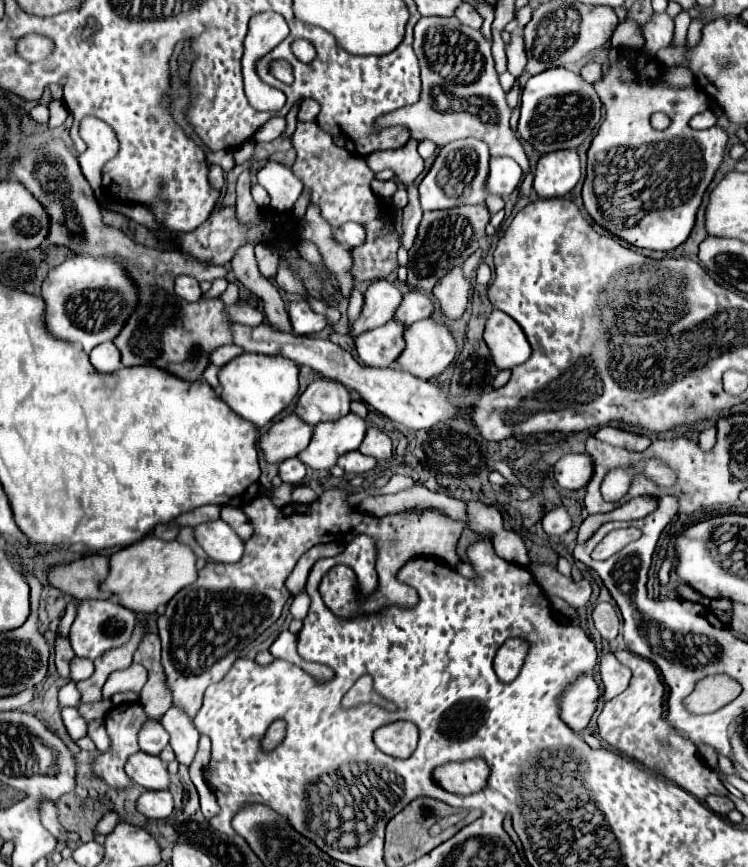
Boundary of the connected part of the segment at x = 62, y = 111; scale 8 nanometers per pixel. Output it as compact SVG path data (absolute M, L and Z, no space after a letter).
M51 100L51 118L49 118L49 126L59 126L65 122L67 118L67 106L63 100Z

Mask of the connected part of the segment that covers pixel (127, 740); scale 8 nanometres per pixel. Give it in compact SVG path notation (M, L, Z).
M133 702L133 704L119 704L119 706L113 706L107 716L105 716L105 726L107 726L107 734L111 738L111 748L101 752L93 764L91 764L91 774L97 776L99 780L103 780L109 788L113 790L125 790L125 788L133 788L135 782L125 774L125 762L129 760L129 756L137 754L141 748L139 748L139 742L137 742L137 734L141 732L143 724L149 720L149 716L145 714L143 710L143 704L141 702Z

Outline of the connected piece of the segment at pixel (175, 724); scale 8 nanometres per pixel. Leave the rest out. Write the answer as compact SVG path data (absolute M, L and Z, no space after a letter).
M173 706L165 712L161 724L165 726L165 730L171 736L171 748L175 750L177 760L181 764L189 766L195 760L195 754L199 748L197 728L191 724L187 714L183 714L181 710L175 710Z

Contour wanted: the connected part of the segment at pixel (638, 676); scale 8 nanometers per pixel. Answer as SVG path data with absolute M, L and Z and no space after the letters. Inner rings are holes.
M621 650L615 654L617 660L631 668L633 678L629 682L629 688L615 696L613 700L605 702L601 714L599 714L599 736L617 748L619 752L635 758L637 762L645 764L647 768L667 776L673 780L677 786L687 790L689 794L697 796L699 800L705 800L709 794L723 794L727 796L727 788L723 786L719 774L711 768L707 768L699 758L697 758L697 746L691 740L683 740L681 734L663 718L663 694L665 686L661 682L661 676L647 658L641 658L629 650ZM661 740L669 742L671 748L665 750L661 748Z

